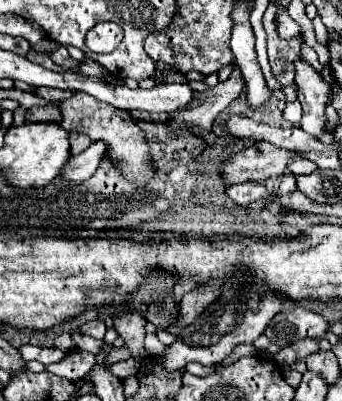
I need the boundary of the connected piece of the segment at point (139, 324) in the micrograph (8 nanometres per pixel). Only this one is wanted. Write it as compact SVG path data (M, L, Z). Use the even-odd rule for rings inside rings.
M121 313L113 317L113 323L115 323L115 331L125 341L125 347L131 351L133 359L143 361L143 357L147 357L143 349L143 339L147 335L145 333L147 321L139 313Z

